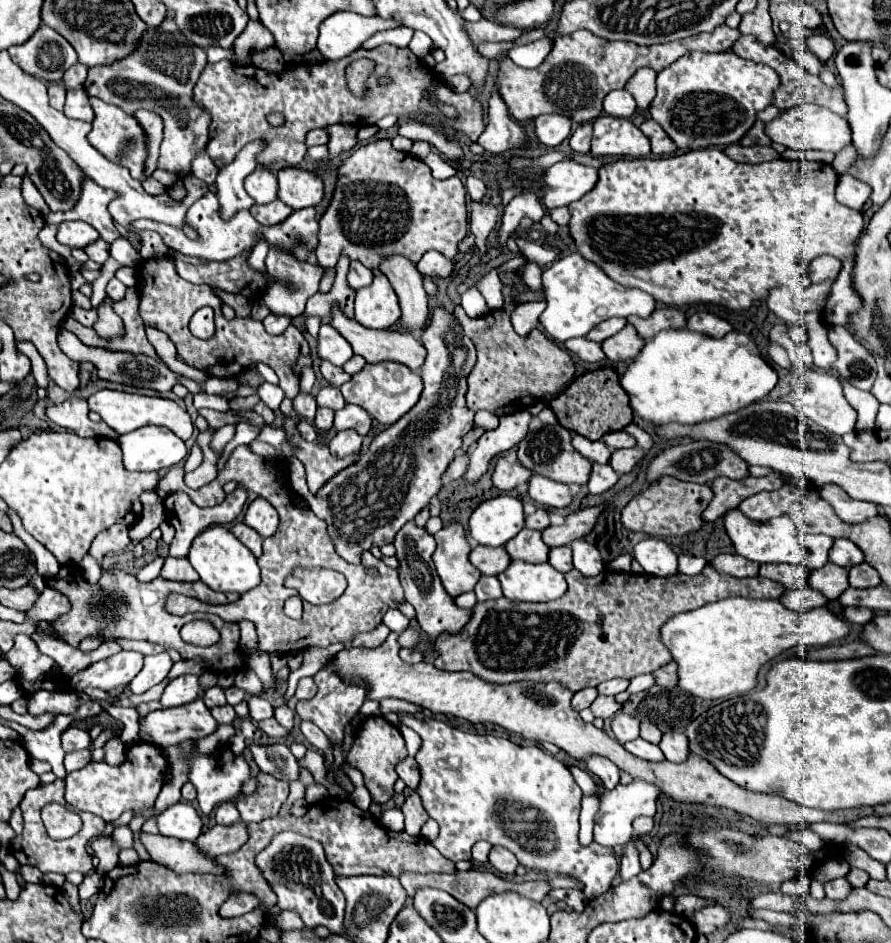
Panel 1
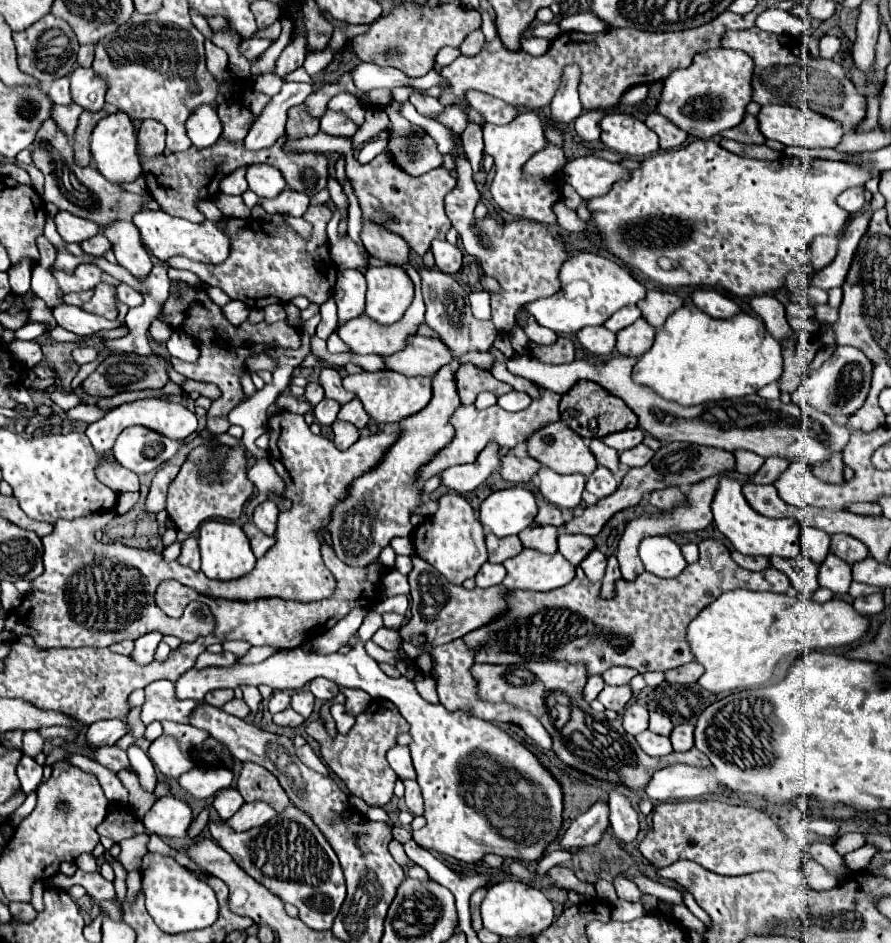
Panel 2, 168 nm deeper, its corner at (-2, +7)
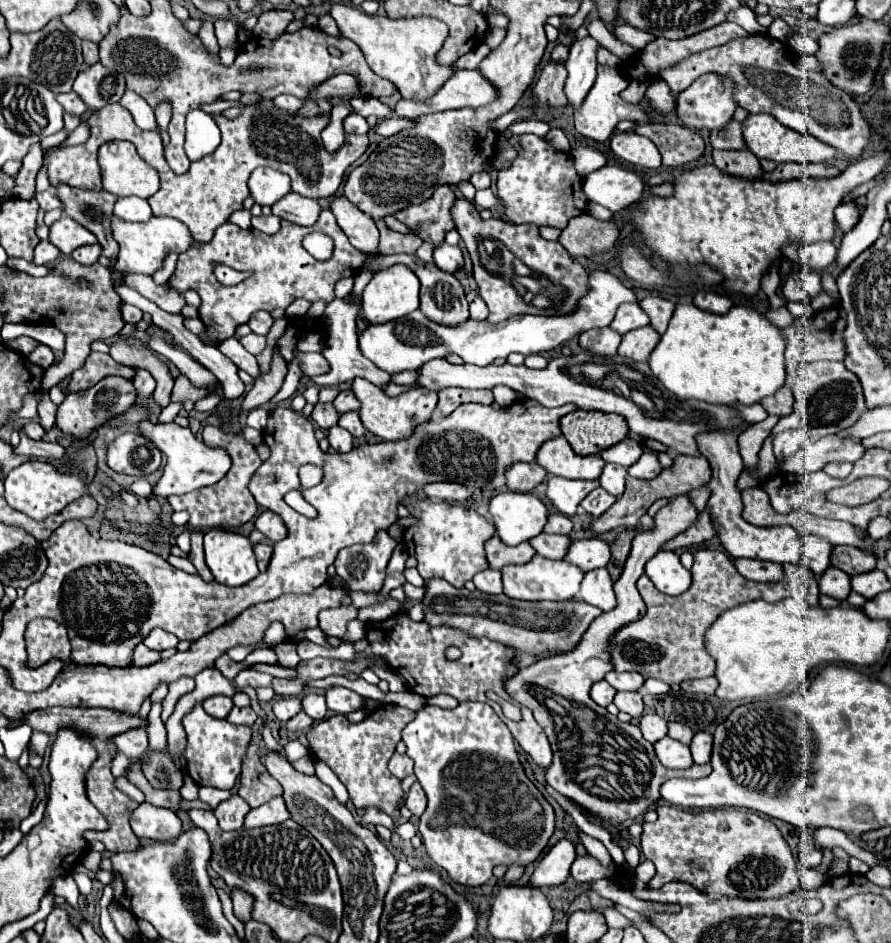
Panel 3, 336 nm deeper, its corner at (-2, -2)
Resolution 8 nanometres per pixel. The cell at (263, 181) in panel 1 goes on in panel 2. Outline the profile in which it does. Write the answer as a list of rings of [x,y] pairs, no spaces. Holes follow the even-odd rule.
[[[253,164],[247,170],[247,182],[249,188],[259,196],[259,198],[275,198],[285,190],[285,180],[281,172],[273,166],[267,164]]]

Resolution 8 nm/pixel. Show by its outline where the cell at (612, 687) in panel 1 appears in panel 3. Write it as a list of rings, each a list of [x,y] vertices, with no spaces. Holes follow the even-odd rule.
[[[611,671],[605,675],[605,679],[617,689],[617,691],[639,691],[645,683],[645,677],[641,673],[629,671],[629,673],[619,673],[619,671]]]

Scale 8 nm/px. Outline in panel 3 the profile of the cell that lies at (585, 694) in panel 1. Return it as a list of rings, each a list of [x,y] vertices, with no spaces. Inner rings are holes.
[[[599,681],[599,683],[595,683],[593,687],[591,687],[591,699],[597,703],[597,705],[601,705],[601,707],[607,707],[611,701],[613,701],[613,697],[615,697],[615,689],[611,689],[611,685],[607,685],[607,681]]]

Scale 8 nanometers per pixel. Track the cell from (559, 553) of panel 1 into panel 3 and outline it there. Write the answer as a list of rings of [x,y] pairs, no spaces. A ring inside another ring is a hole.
[[[599,537],[581,539],[581,541],[571,543],[571,549],[565,559],[587,573],[599,567],[607,567],[611,559],[611,549],[609,549],[609,543],[605,543]]]

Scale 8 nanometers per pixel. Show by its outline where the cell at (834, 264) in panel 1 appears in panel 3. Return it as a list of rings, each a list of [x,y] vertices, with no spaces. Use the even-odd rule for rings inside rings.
[[[817,241],[817,243],[803,245],[799,249],[799,253],[801,253],[801,261],[807,267],[811,267],[813,271],[821,271],[821,269],[829,267],[835,261],[837,249],[831,241]]]

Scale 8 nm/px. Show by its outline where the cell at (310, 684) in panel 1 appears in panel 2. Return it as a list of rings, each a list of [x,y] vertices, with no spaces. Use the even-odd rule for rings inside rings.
[[[325,678],[311,680],[311,682],[307,684],[307,688],[309,688],[309,692],[311,692],[315,698],[319,698],[319,700],[323,700],[323,702],[327,702],[327,700],[331,700],[333,696],[339,694],[337,684],[331,682],[331,680],[325,680]],[[333,692],[335,692],[335,694],[333,694]]]

